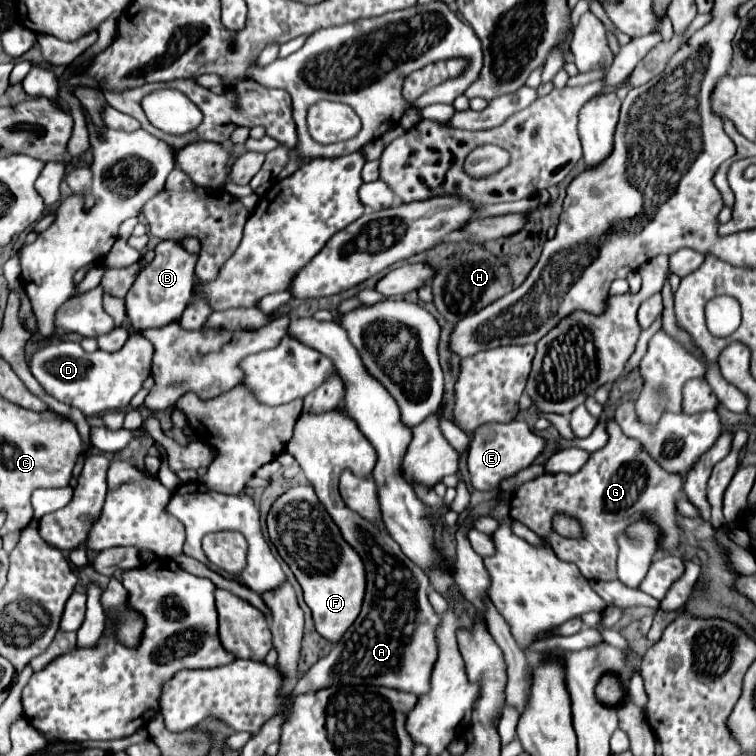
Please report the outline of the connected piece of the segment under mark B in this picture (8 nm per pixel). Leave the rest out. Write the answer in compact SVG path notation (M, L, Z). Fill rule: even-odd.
M163 240L155 248L155 260L141 270L135 284L131 286L131 290L125 296L127 316L131 318L133 328L137 328L137 330L157 328L157 326L177 322L181 318L183 310L187 308L187 304L191 302L191 296L193 296L195 264L197 264L197 254L187 252L175 240Z

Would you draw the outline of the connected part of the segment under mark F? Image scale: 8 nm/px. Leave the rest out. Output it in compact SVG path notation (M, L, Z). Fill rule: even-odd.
M313 486L289 488L273 502L267 514L267 534L303 588L303 598L313 614L315 630L329 642L341 640L361 612L365 570L359 554L345 544L339 528L319 504Z

